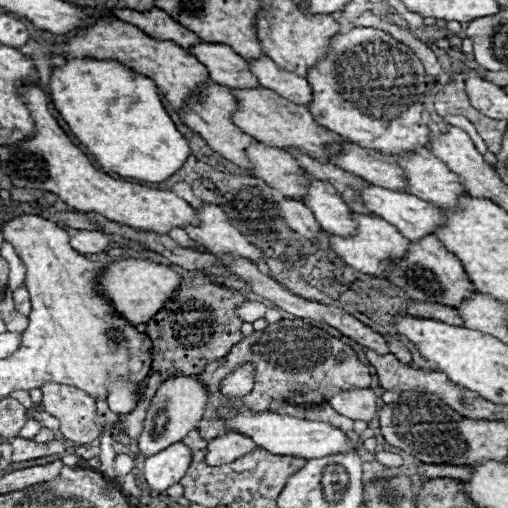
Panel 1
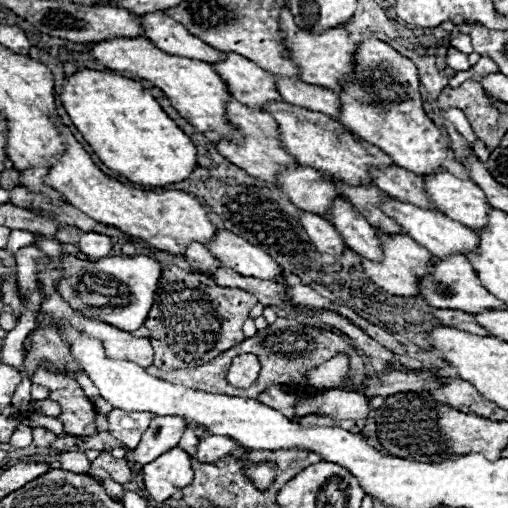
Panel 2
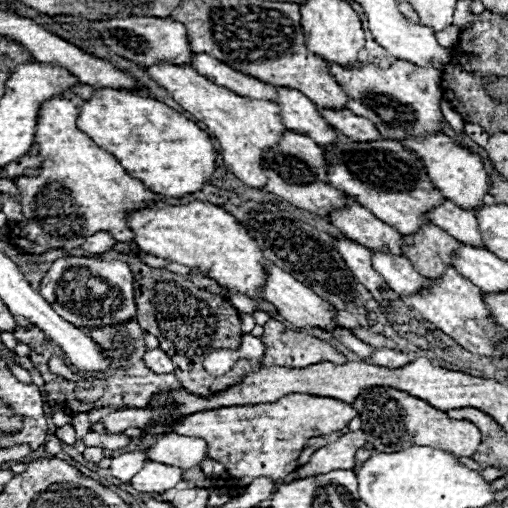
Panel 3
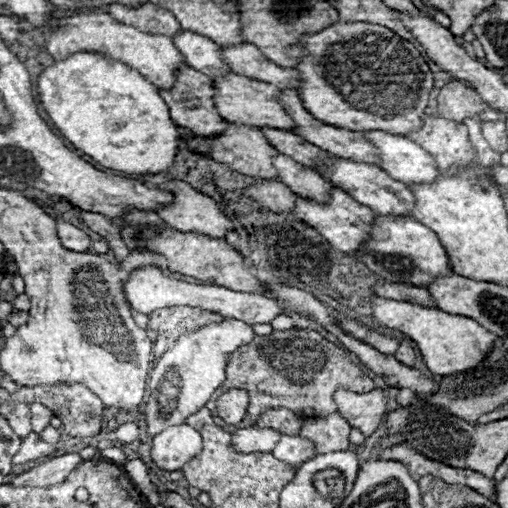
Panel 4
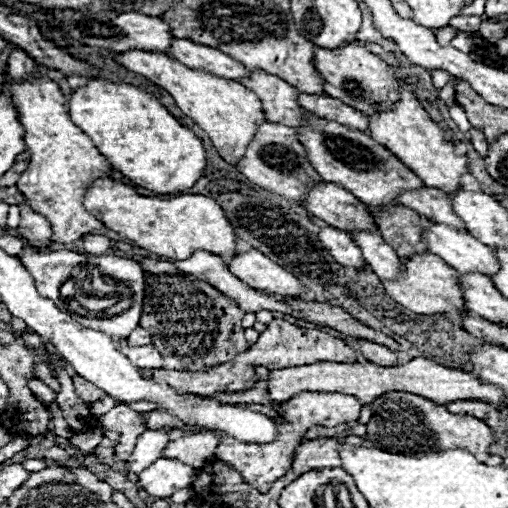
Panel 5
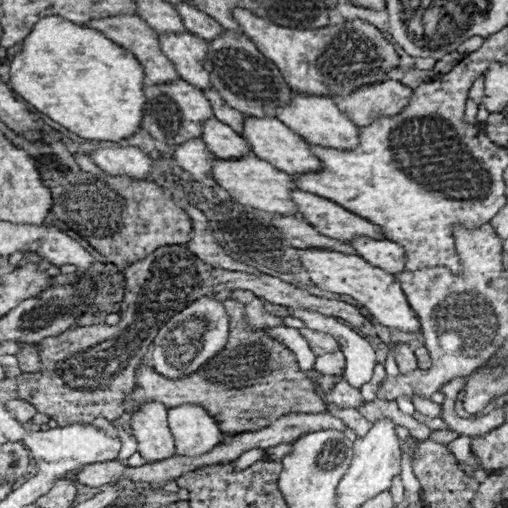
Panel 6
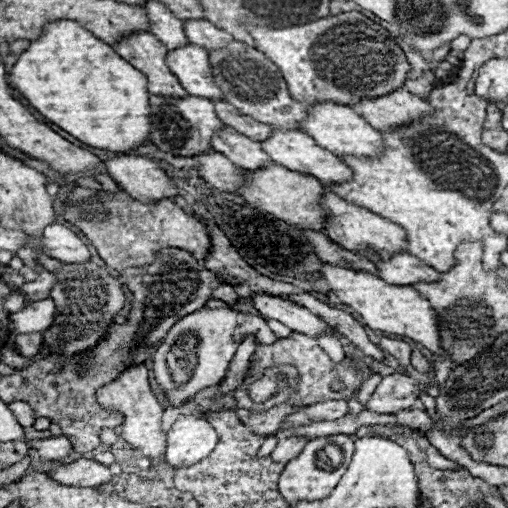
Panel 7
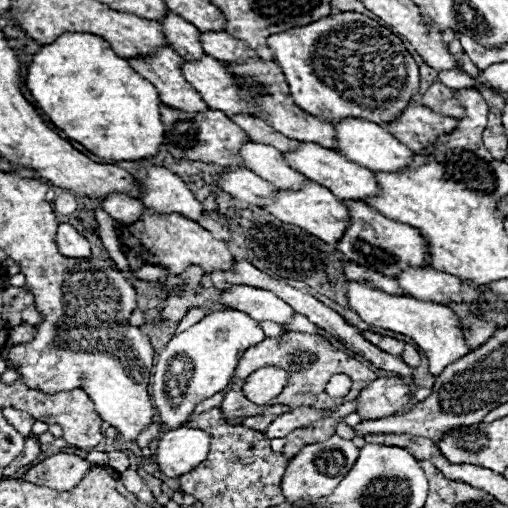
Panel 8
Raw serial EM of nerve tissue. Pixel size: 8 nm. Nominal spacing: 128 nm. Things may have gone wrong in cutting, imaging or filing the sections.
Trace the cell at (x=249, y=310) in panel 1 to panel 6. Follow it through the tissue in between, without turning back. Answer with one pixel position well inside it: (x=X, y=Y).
(x=361, y=356)

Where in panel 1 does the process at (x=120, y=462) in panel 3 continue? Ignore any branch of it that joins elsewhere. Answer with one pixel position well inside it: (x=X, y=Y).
(x=178, y=407)

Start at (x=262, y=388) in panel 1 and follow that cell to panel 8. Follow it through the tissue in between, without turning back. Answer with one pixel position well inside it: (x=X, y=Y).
(x=311, y=361)

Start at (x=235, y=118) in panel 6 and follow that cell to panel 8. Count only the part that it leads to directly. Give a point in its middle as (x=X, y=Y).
(x=258, y=131)

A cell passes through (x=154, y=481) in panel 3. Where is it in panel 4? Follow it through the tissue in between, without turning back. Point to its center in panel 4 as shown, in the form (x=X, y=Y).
(x=173, y=448)

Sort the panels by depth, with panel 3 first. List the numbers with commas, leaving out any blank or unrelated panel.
3, 5, 2, 1, 4, 8, 7, 6

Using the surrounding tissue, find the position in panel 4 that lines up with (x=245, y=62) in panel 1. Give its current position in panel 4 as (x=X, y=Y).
(x=246, y=64)

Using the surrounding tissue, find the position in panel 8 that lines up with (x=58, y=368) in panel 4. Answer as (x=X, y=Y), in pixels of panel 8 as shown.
(x=57, y=374)

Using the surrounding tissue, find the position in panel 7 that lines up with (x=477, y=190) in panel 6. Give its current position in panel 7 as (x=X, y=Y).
(x=475, y=189)

